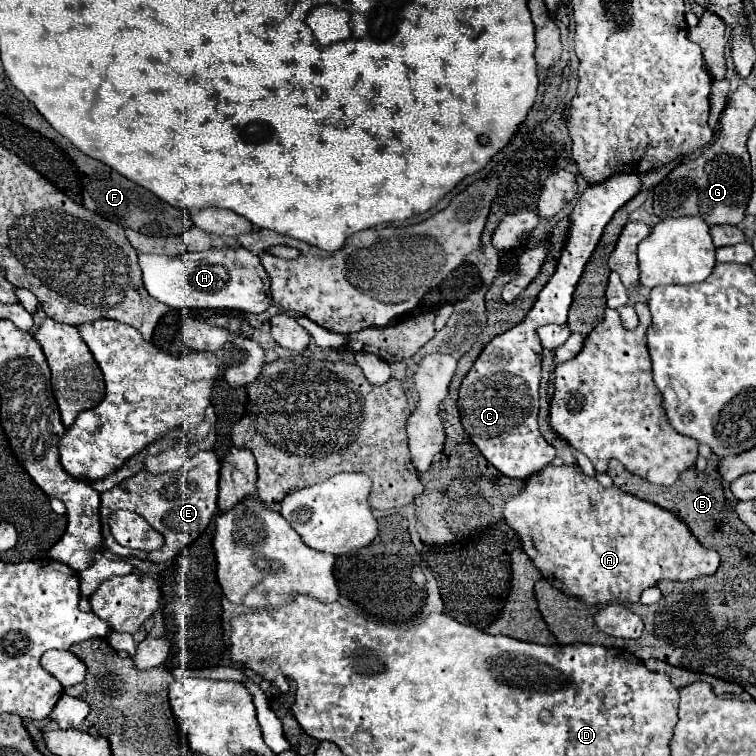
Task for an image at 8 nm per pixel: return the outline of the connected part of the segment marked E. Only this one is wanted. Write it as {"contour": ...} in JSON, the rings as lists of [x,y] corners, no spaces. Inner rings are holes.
{"contour":[[[197,452],[195,456],[191,456],[187,460],[185,468],[179,470],[177,474],[153,476],[147,472],[139,472],[127,480],[123,480],[115,488],[101,494],[99,518],[101,518],[103,548],[121,558],[141,558],[141,560],[149,560],[149,562],[169,562],[169,560],[177,558],[185,550],[185,546],[195,542],[207,530],[209,522],[217,514],[217,480],[219,480],[219,460],[213,452]],[[119,508],[137,512],[141,518],[145,518],[149,522],[149,526],[165,538],[163,548],[159,548],[155,552],[141,552],[141,550],[131,550],[131,548],[119,546],[107,526],[109,514]]]}

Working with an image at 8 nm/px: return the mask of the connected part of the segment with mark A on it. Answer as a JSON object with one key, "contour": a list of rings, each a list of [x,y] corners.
{"contour":[[[547,464],[529,476],[521,492],[505,502],[503,518],[507,526],[519,534],[523,552],[531,558],[541,576],[563,594],[587,606],[611,602],[633,604],[639,602],[643,590],[657,586],[659,580],[695,580],[719,568],[719,554],[703,548],[679,516],[653,502],[621,492],[617,486],[603,488],[595,478],[575,466]]]}

